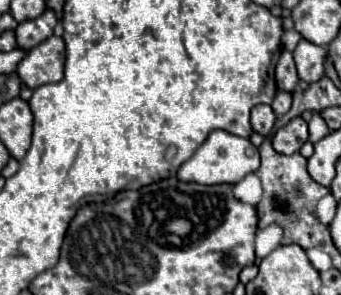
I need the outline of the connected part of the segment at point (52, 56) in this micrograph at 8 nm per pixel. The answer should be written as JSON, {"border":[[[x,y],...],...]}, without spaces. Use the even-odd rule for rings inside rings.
{"border":[[[52,35],[26,53],[16,73],[30,89],[36,89],[46,83],[58,83],[64,77],[64,61],[64,39]]]}

